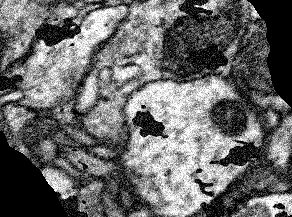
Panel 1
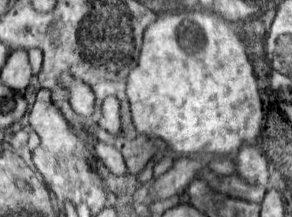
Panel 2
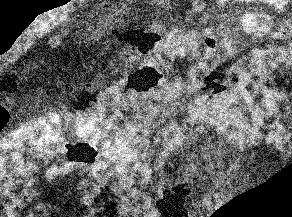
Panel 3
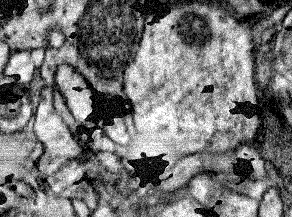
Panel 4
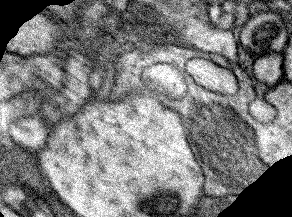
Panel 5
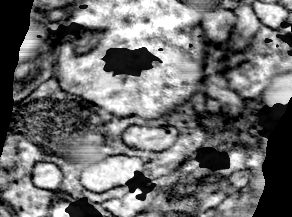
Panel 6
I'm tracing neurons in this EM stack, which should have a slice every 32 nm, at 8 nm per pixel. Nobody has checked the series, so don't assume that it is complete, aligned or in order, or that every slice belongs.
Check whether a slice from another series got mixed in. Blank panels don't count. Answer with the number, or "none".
3

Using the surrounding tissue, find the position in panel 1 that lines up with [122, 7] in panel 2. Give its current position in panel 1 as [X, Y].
[227, 41]

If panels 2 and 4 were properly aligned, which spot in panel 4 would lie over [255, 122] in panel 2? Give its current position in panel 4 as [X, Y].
[253, 126]

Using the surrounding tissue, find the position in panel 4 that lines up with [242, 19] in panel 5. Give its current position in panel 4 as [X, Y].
[19, 135]

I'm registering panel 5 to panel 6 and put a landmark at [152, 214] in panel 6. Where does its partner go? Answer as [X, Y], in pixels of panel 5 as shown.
[206, 23]

